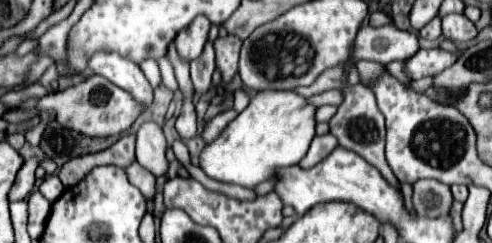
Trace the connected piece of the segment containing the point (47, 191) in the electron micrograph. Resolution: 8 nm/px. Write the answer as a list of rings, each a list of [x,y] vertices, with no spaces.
[[[52,174],[52,176],[44,178],[44,182],[40,184],[40,192],[48,202],[56,202],[62,196],[64,186],[60,184],[60,178],[56,174]]]

